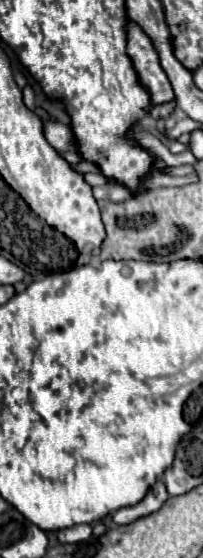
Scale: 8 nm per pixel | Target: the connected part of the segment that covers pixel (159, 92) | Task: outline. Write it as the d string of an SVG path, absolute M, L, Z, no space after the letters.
M128 21L126 53L132 59L132 65L136 67L140 85L150 93L152 103L160 105L160 103L172 101L174 99L172 83L160 65L158 51L154 47L152 39L134 21Z

